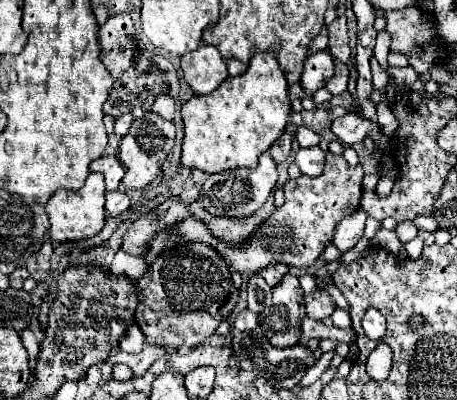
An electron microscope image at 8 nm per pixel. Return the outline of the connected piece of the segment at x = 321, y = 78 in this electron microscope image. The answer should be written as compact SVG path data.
M323 49L313 53L311 57L305 59L305 69L301 75L301 85L307 93L307 97L311 97L311 93L315 93L319 87L323 87L335 73L335 57L331 51Z

